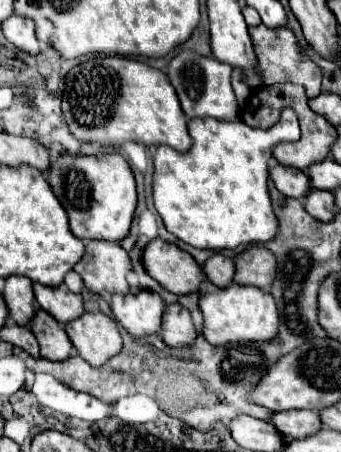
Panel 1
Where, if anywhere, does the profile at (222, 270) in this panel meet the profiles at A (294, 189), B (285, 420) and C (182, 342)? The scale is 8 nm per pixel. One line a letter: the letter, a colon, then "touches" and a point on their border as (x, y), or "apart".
A: apart
B: apart
C: apart

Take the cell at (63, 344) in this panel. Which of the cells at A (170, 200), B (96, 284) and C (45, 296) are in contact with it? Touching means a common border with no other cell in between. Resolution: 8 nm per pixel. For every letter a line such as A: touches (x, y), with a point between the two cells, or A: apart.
A: apart
B: apart
C: touches (51, 316)

